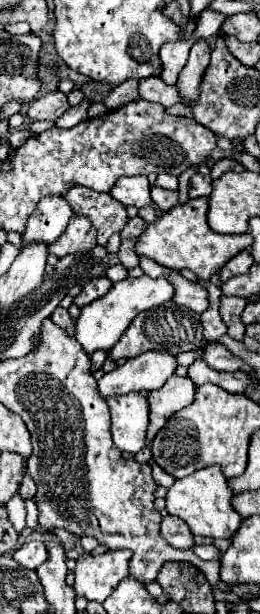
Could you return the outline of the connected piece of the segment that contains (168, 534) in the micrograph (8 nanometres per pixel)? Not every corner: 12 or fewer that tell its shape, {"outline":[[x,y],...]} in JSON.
{"outline":[[166,516],[160,536],[170,546],[186,550],[194,538],[184,520]]}

